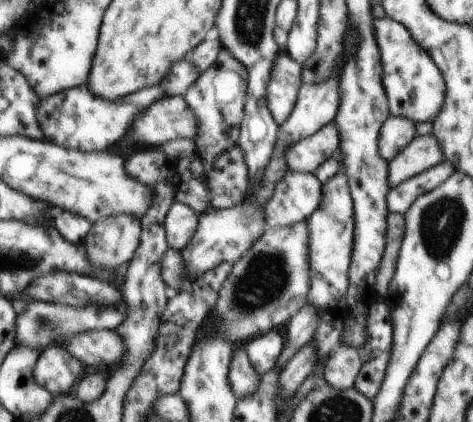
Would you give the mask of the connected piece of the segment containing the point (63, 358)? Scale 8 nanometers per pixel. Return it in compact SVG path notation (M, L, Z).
M49 346L40 353L34 369L35 381L54 396L74 392L84 374L84 365L63 347Z

